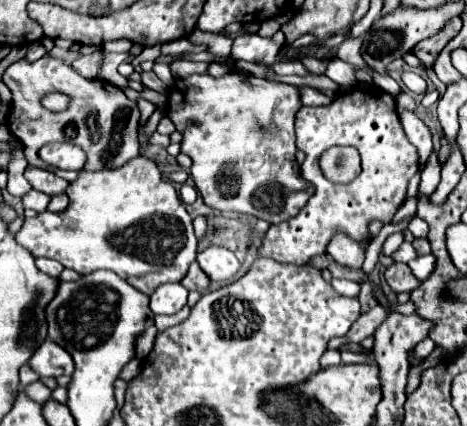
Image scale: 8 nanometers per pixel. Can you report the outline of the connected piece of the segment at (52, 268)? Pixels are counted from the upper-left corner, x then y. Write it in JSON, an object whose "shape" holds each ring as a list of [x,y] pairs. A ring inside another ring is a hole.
{"shape":[[[36,258],[36,268],[40,268],[40,272],[54,276],[54,278],[58,278],[60,272],[64,270],[64,266],[52,258]]]}

